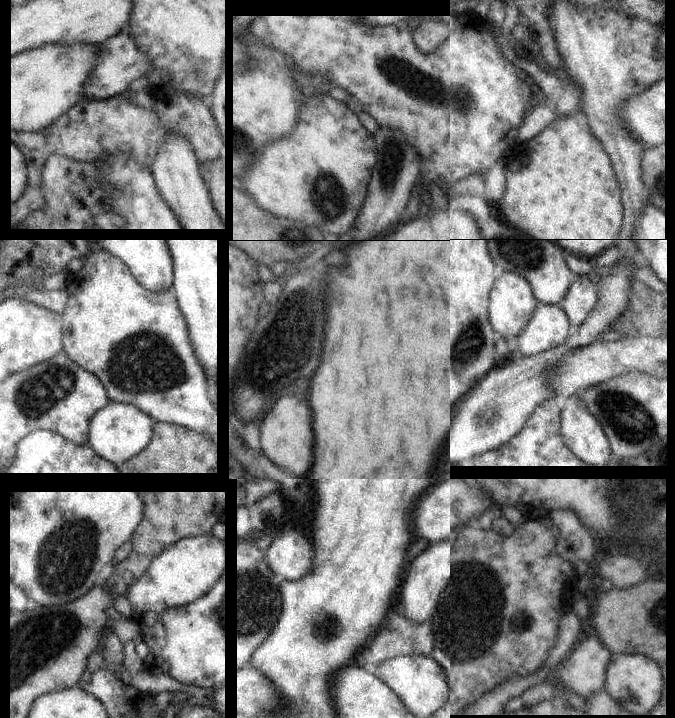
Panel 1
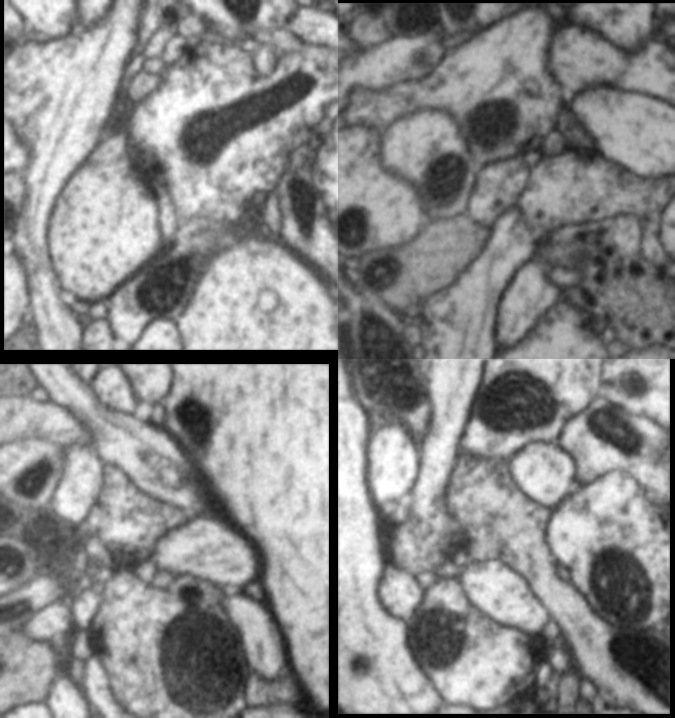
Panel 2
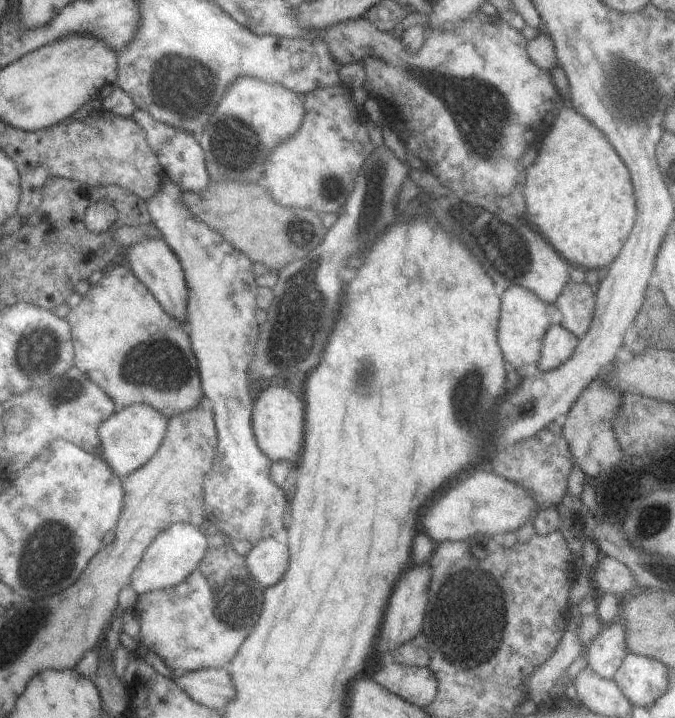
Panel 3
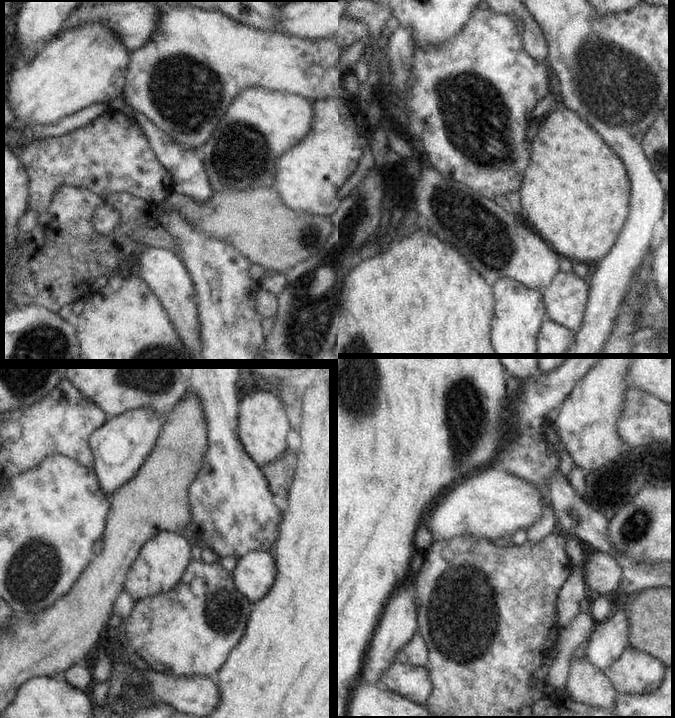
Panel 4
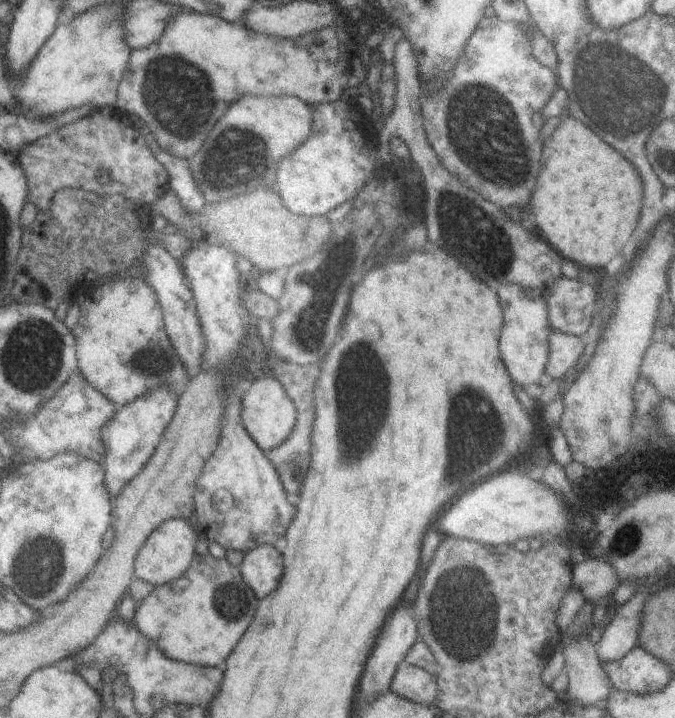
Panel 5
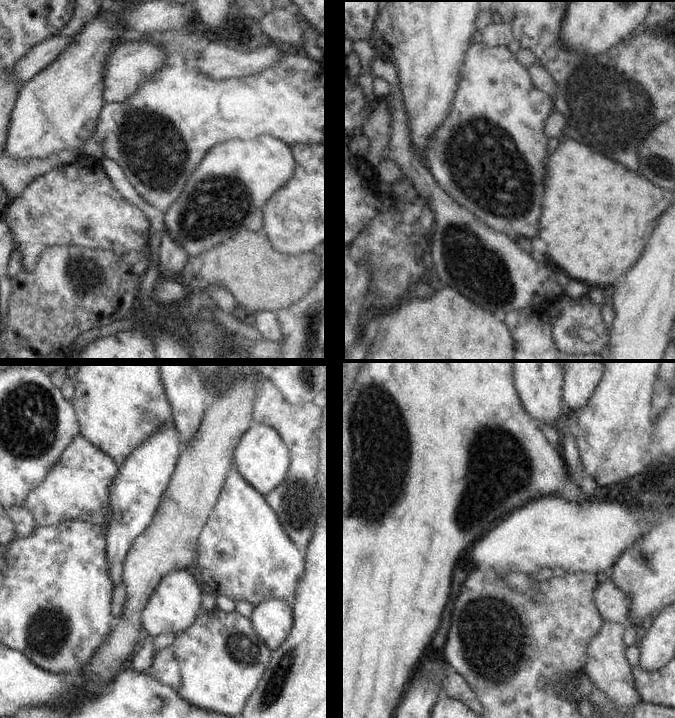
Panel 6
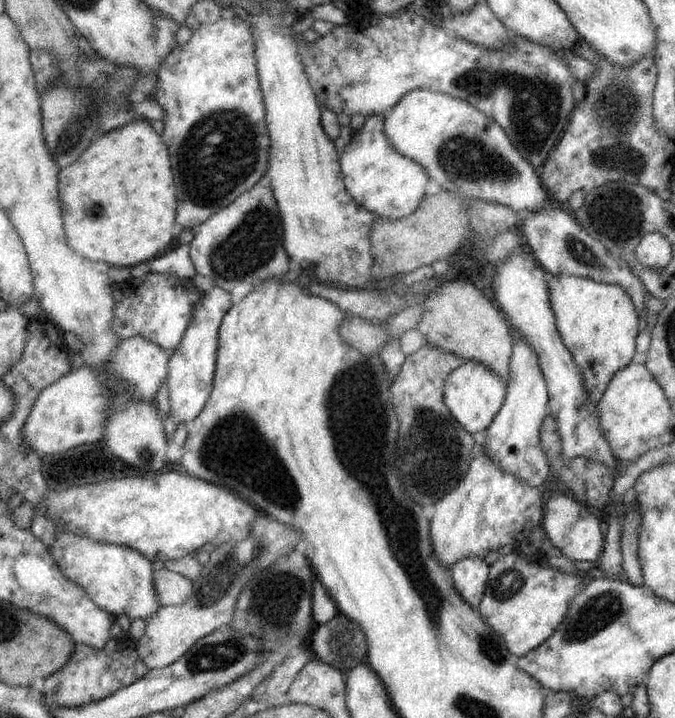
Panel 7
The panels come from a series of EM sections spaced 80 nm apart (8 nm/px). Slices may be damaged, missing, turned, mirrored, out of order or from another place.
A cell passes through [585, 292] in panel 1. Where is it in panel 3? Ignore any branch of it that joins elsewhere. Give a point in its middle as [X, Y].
[576, 302]

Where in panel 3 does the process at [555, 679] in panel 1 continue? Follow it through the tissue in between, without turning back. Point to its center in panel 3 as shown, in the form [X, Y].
[604, 655]

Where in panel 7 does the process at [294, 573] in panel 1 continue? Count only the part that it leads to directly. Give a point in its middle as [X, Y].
[471, 575]

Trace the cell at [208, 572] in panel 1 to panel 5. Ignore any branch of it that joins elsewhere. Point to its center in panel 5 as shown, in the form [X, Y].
[168, 551]

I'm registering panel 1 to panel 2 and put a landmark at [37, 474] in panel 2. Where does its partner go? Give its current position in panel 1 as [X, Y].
[623, 415]

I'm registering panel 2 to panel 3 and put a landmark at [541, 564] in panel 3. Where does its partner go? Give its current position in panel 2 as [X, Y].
[129, 610]

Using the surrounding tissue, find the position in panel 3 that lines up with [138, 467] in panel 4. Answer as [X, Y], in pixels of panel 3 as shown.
[147, 458]

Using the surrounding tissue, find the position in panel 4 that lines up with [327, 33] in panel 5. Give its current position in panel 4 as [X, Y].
[332, 35]

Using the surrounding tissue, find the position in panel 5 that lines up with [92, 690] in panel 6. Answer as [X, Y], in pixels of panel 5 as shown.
[75, 629]

